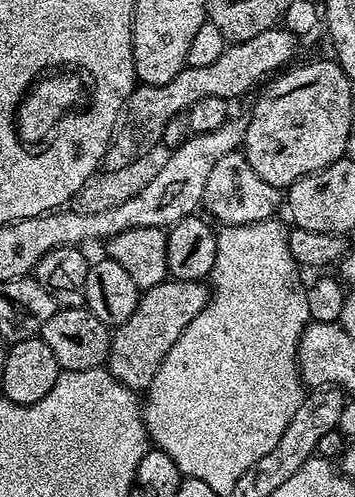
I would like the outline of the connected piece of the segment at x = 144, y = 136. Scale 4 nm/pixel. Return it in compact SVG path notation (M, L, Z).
M276 25L258 33L251 40L231 43L223 50L221 57L213 61L213 65L186 66L181 73L177 73L177 77L173 77L173 81L165 85L136 86L134 93L127 98L118 123L115 124L115 132L111 134L101 164L102 170L125 169L125 165L133 165L137 157L145 157L145 153L160 146L162 133L169 119L190 109L193 101L201 101L204 97L221 97L235 101L238 95L253 90L255 86L258 88L294 60L291 58L295 55L295 43L297 36L293 32L283 25Z

